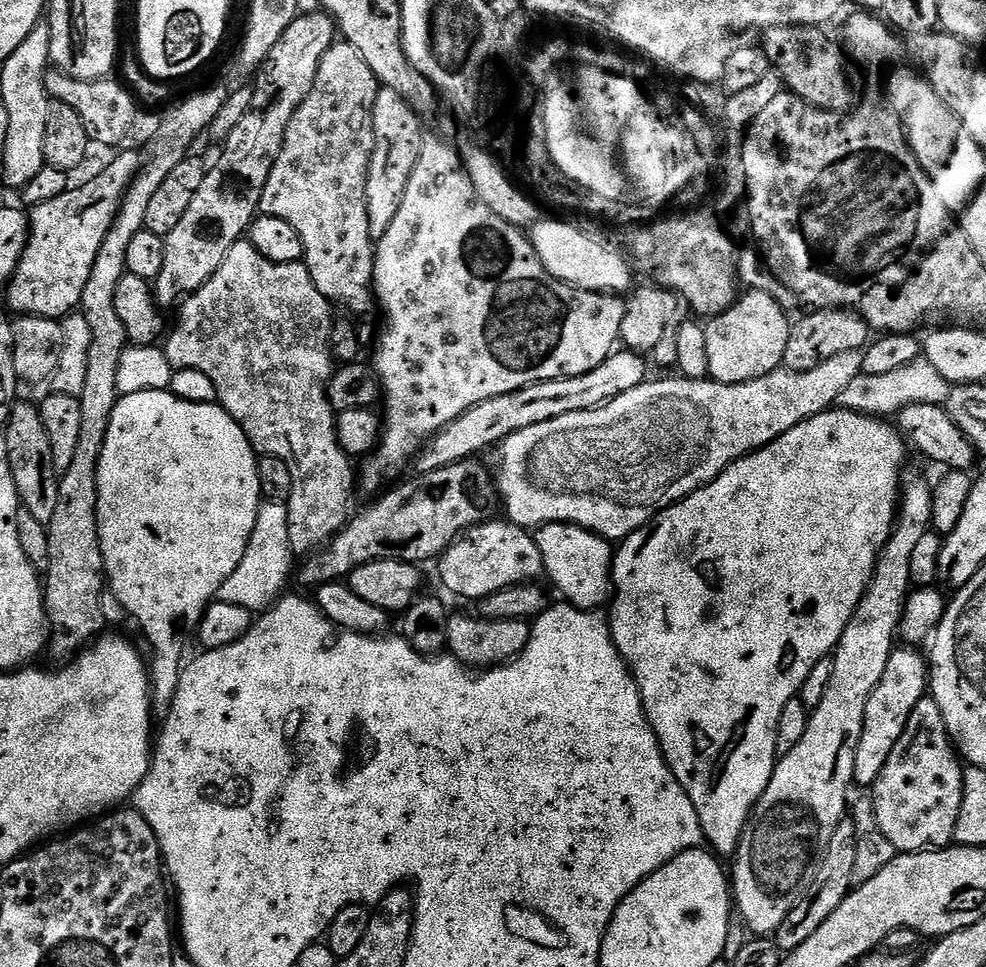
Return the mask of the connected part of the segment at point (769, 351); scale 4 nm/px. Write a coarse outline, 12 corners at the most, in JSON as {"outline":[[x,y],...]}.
{"outline":[[745,291],[703,325],[708,375],[745,384],[783,365],[789,313]]}

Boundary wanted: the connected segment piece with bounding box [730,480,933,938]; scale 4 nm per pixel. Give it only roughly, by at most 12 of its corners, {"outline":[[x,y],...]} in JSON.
{"outline":[[903,489],[826,698],[730,864],[735,911],[771,937],[845,819],[854,754],[932,528]]}

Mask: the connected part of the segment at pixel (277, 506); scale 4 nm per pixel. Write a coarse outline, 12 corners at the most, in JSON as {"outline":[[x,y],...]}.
{"outline":[[263,501],[217,600],[258,612],[285,588],[287,507]]}

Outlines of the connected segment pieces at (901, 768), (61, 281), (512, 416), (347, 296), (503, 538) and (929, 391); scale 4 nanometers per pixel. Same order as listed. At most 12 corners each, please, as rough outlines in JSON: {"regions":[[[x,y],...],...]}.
{"regions":[[[931,698],[870,789],[897,853],[947,848],[964,771]],[[124,152],[31,209],[7,307],[59,321],[80,307],[142,167]],[[627,350],[581,376],[466,410],[424,445],[421,473],[495,449],[510,434],[595,412],[645,383]],[[333,43],[260,199],[329,304],[374,312],[376,76]],[[507,522],[467,529],[438,560],[473,602],[539,581],[542,554]],[[921,358],[854,378],[837,403],[873,418],[945,405],[951,385]]]}

